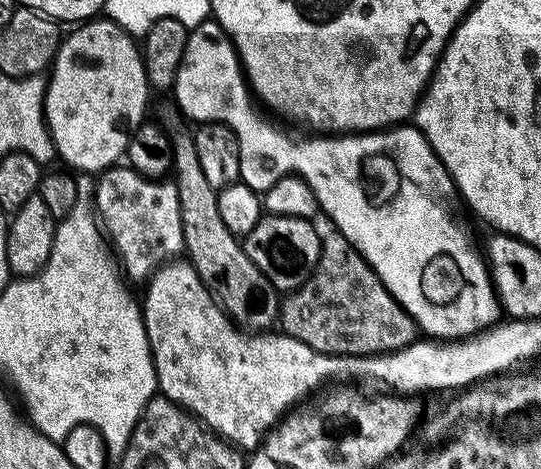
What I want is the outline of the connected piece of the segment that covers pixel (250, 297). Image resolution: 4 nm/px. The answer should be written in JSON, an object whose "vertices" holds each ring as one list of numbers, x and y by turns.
{"vertices":[[173,131,172,156,174,168,172,181,180,192,180,220,184,224,184,254,196,268,200,280,208,288,208,292,217,300,218,305,237,326,246,332,266,332,280,318,280,292,248,260,248,252,242,247,239,235,228,232,220,216,218,191,208,184,204,172,200,168,200,160,196,156,196,144,193,133]]}

